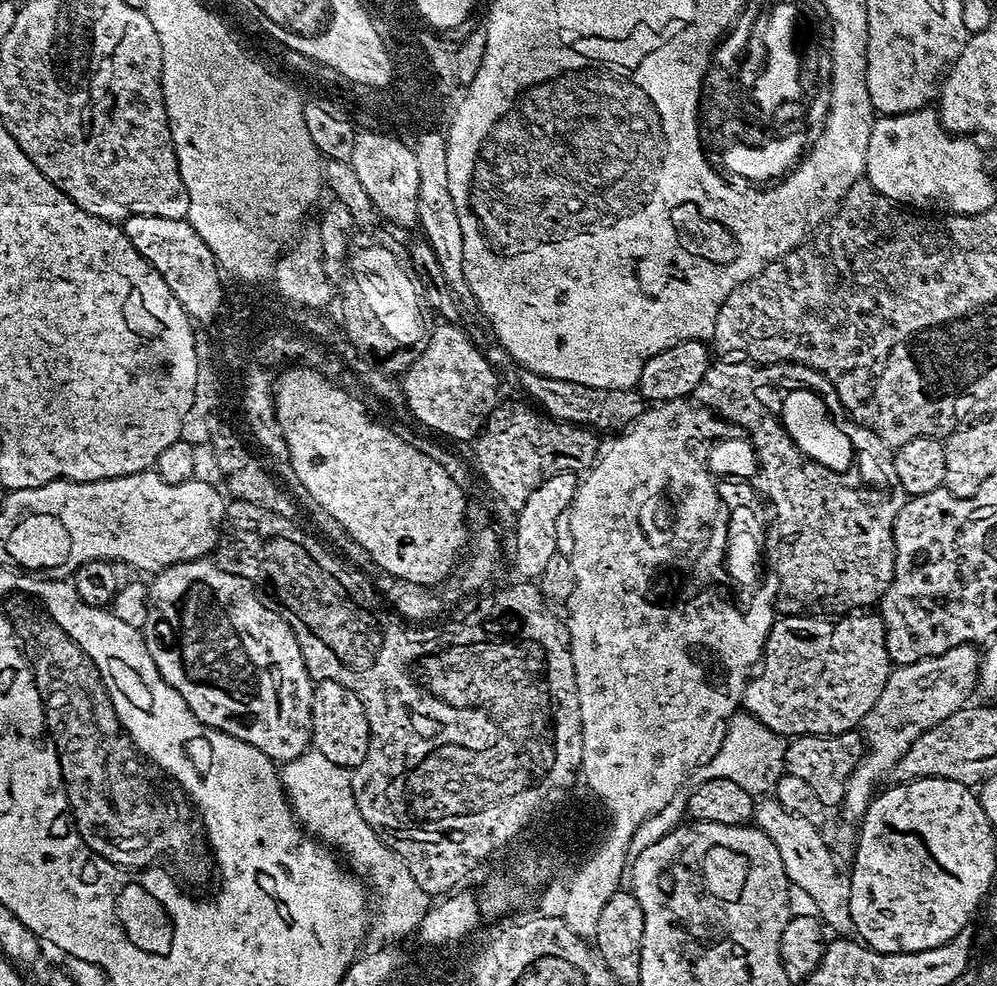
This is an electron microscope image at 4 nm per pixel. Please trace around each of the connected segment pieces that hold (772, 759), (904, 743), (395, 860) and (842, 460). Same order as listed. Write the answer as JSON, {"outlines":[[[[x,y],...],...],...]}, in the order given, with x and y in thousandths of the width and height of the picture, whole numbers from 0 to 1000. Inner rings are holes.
{"outlines":[[[[739,720],[734,729],[729,731],[724,757],[720,757],[720,765],[716,765],[716,769],[695,781],[693,794],[700,796],[712,793],[716,789],[732,789],[732,793],[740,793],[740,797],[744,797],[744,801],[748,801],[756,809],[765,808],[773,804],[780,789],[787,786],[787,758],[787,747],[764,736],[764,732],[760,732],[760,728],[756,728],[751,722]]],[[[966,653],[957,655],[957,659],[949,659],[949,663],[896,676],[881,712],[877,712],[873,724],[869,724],[867,729],[865,745],[869,762],[853,785],[847,814],[842,820],[847,836],[840,838],[839,853],[836,851],[832,857],[836,869],[843,878],[854,877],[855,869],[859,867],[860,837],[867,831],[871,815],[876,809],[879,791],[894,784],[901,769],[905,769],[905,765],[913,761],[913,753],[917,753],[917,748],[921,748],[941,732],[953,728],[953,724],[974,711],[971,709],[974,708],[975,701],[980,701],[983,689],[983,667],[984,662],[976,654]]],[[[310,761],[308,763],[305,763],[298,769],[298,771],[290,771],[288,774],[284,776],[280,780],[281,784],[281,794],[284,798],[285,805],[289,809],[290,816],[304,843],[308,845],[308,847],[316,850],[322,857],[328,858],[330,861],[336,862],[344,871],[347,873],[349,871],[348,879],[352,881],[354,885],[358,889],[366,890],[365,888],[369,888],[368,896],[371,898],[373,896],[373,901],[375,904],[378,905],[379,908],[381,908],[381,937],[383,940],[385,940],[385,945],[389,949],[405,949],[408,947],[408,945],[416,946],[418,942],[420,942],[421,936],[423,935],[423,931],[425,930],[426,926],[429,925],[429,922],[431,920],[431,909],[424,905],[422,900],[419,899],[418,895],[415,895],[415,891],[412,890],[411,884],[407,880],[407,878],[404,876],[404,874],[401,873],[400,869],[396,867],[384,855],[384,853],[381,852],[381,848],[375,844],[371,840],[371,838],[368,837],[368,834],[363,830],[363,826],[359,822],[359,817],[357,816],[357,810],[355,809],[355,801],[353,800],[353,783],[350,782],[348,779],[344,779],[343,777],[335,777],[335,773],[331,773],[331,769],[323,769],[323,765],[316,761]]],[[[764,391],[764,396],[760,396],[760,406],[764,410],[770,410],[776,416],[770,416],[770,420],[776,426],[776,438],[784,440],[790,448],[792,448],[792,456],[798,460],[796,465],[804,465],[809,471],[814,473],[828,473],[836,475],[838,479],[849,479],[849,473],[857,476],[857,465],[855,456],[853,456],[853,448],[841,440],[841,430],[832,428],[835,420],[830,419],[828,410],[824,408],[824,404],[818,403],[818,398],[812,394],[798,394],[794,398],[794,402],[790,398],[784,396],[784,400],[780,400],[774,391]]]]}

